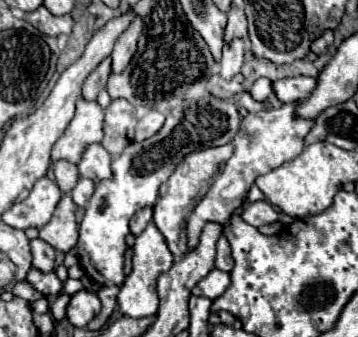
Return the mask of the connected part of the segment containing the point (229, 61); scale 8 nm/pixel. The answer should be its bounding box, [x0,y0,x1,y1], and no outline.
[219,39,245,79]

